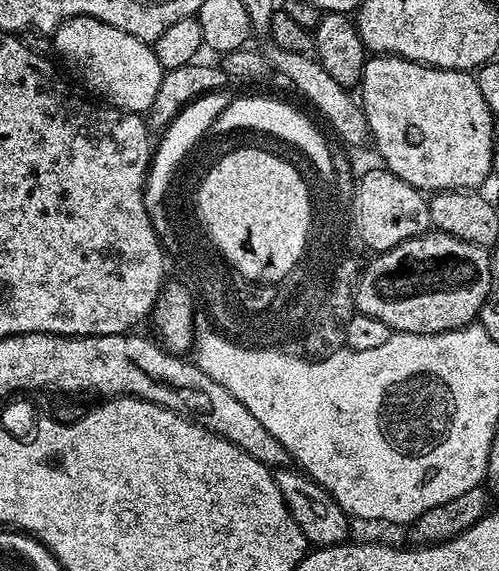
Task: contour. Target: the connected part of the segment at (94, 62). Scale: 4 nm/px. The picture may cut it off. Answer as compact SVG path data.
M71 16L56 28L54 33L54 52L64 60L69 60L76 68L88 72L84 80L92 88L97 88L102 95L108 96L107 103L114 108L122 108L126 112L147 113L151 109L158 88L162 86L165 68L158 62L156 49L147 40L134 38L134 34L126 34L126 30L118 30L106 22L93 16Z

